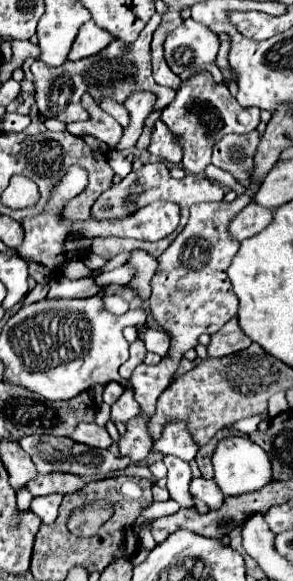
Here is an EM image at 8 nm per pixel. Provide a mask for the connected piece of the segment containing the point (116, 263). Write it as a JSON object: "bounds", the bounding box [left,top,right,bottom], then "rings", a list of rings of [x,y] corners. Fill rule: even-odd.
{"bounds":[89,252,129,279],"rings":[[[129,252],[119,253],[111,260],[109,260],[108,263],[104,265],[104,267],[101,267],[100,269],[96,269],[94,275],[92,275],[92,277],[89,278],[95,279],[98,275],[100,275],[103,272],[109,272],[114,270],[114,268],[121,267],[127,261],[128,258],[129,258]]]}

